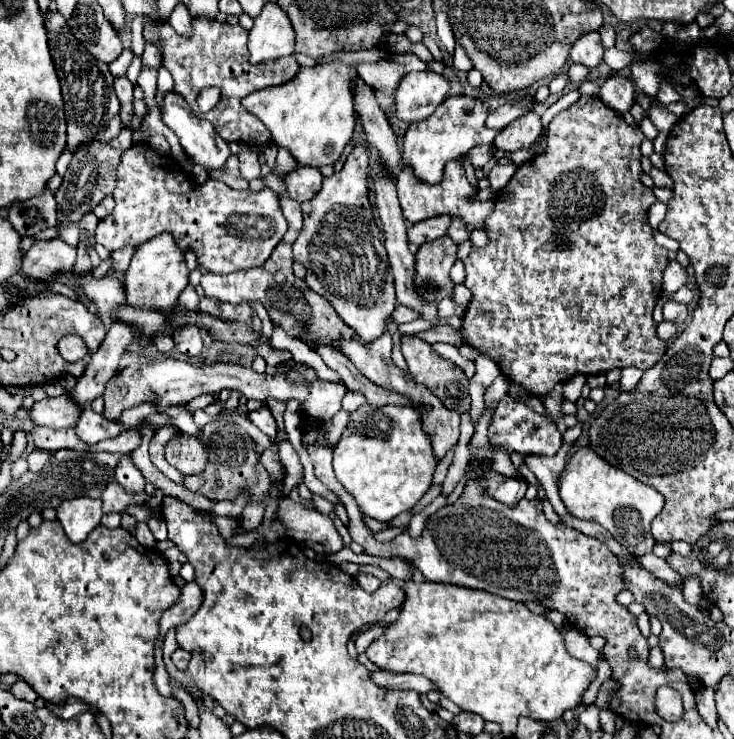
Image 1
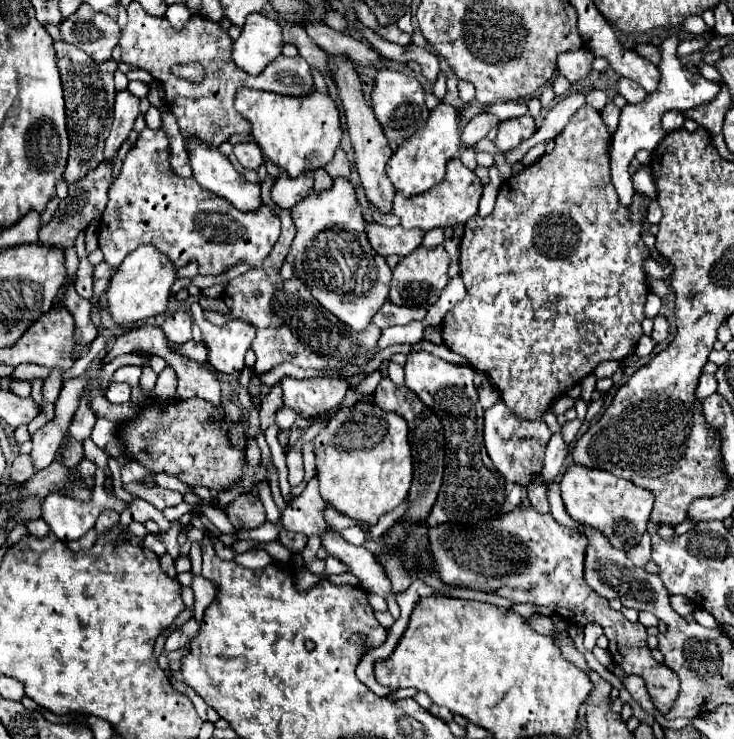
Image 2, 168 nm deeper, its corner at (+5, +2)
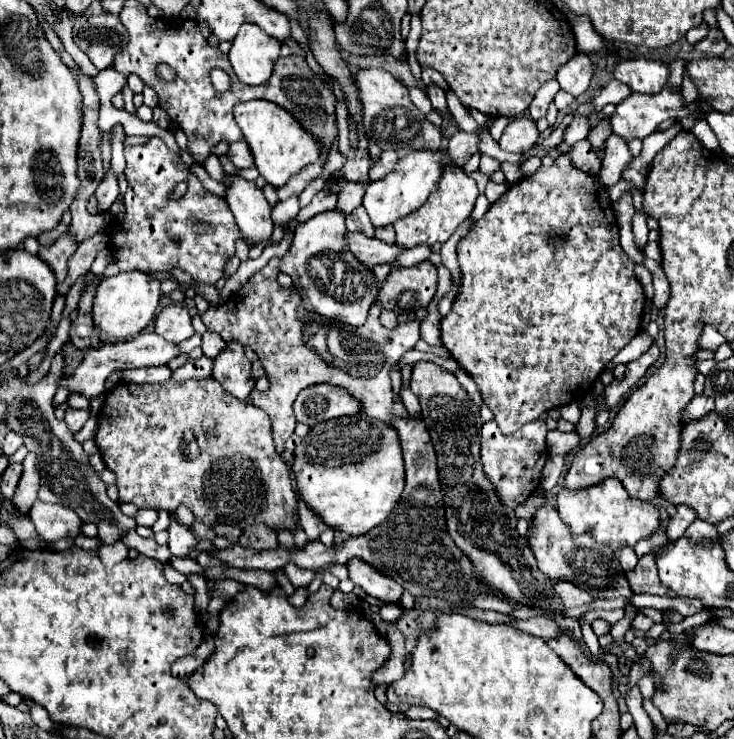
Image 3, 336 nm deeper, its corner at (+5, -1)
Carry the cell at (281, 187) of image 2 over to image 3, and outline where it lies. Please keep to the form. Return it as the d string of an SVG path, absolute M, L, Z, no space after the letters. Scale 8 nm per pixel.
M291 196L289 200L279 202L277 206L273 206L271 220L273 220L273 224L277 228L283 228L283 226L287 226L297 216L297 212L299 212L299 202L297 202L295 196Z

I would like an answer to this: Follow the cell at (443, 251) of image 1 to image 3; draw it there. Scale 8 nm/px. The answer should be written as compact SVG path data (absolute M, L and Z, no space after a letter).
M425 260L411 268L393 268L379 290L379 302L385 310L397 314L399 322L409 322L415 312L437 292L437 268Z

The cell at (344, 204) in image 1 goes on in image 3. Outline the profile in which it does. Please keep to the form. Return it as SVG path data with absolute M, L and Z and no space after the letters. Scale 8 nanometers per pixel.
M339 210L317 214L305 224L299 224L289 252L281 258L279 270L293 278L293 286L305 296L303 300L309 304L311 312L343 324L363 326L369 308L377 298L379 286L375 284L373 272L361 266L361 262L349 252L343 238L345 232L345 214Z

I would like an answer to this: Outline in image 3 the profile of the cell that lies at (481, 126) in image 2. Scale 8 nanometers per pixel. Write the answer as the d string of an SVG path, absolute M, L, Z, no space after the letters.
M459 130L459 132L455 132L455 134L449 138L449 144L447 144L445 154L447 154L451 160L461 162L461 160L471 158L477 150L479 150L479 136L477 136L477 134L467 134L467 132Z

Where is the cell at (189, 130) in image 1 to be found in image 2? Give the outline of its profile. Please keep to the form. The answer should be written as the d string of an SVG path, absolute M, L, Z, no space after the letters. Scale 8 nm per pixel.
M187 137L187 139L185 139L185 147L187 147L187 151L189 151L189 161L191 161L193 177L195 177L195 181L197 181L201 187L213 191L213 193L219 195L219 197L225 197L227 201L231 201L231 203L233 203L237 209L241 209L241 211L255 211L255 209L259 209L259 205L261 205L259 189L261 189L261 187L255 185L255 183L245 181L245 177L241 177L241 175L235 171L235 167L231 165L231 161L229 161L223 153L219 153L219 151L213 149L213 147L207 147L207 143L203 143L201 139L195 139L195 137Z

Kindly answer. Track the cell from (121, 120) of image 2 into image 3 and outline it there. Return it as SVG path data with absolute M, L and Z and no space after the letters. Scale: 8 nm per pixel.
M109 172L109 174L101 180L101 184L99 184L97 192L95 192L95 198L97 198L97 202L99 202L99 214L107 212L109 206L117 200L117 196L119 196L117 178L113 176L113 172Z

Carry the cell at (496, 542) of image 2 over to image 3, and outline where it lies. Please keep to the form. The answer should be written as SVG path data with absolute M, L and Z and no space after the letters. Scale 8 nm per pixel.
M555 582L553 584L555 586L555 592L561 596L561 600L563 600L563 604L565 604L565 608L575 608L575 606L579 606L579 604L589 604L589 602L593 602L593 598L589 596L589 594L585 594L583 590L579 590L575 584L571 584L571 582Z

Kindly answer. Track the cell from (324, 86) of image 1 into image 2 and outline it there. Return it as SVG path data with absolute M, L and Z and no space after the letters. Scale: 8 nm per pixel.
M243 87L237 91L235 109L253 125L251 135L263 153L277 167L287 171L289 177L299 177L303 171L325 167L333 159L343 137L337 103L329 93L321 93L317 87L303 99Z

